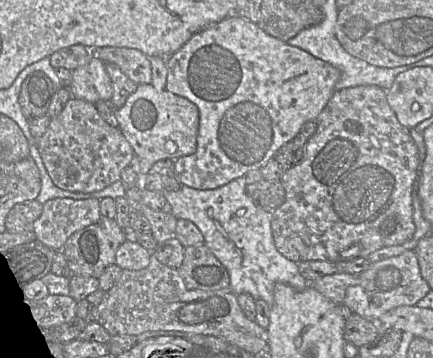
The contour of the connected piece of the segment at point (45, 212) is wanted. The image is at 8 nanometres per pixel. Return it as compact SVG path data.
M55 198L43 204L42 212L33 224L33 233L36 239L44 245L55 251L61 251L72 234L95 224L101 217L99 199L74 200L71 198Z

